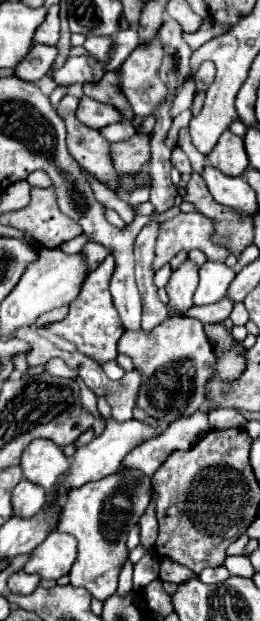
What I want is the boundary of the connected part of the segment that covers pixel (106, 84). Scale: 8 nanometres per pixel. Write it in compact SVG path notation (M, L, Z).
M118 72L116 74L104 74L100 84L96 84L96 86L84 84L84 94L90 96L92 100L116 106L120 112L124 112L126 120L132 120L134 118L132 108L128 106L128 102L124 102L124 94L120 94L120 88L116 86L116 78L118 78Z

